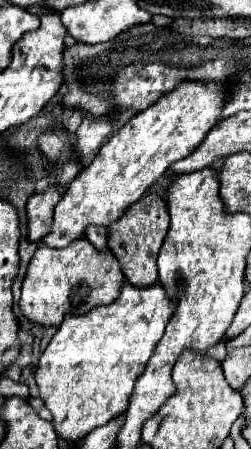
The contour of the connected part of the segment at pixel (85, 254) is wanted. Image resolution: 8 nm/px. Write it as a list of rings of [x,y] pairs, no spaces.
[[[78,238],[66,248],[38,244],[38,250],[28,264],[28,272],[22,282],[20,310],[36,324],[60,326],[64,314],[68,312],[86,314],[98,304],[110,304],[116,300],[124,282],[126,278],[122,266],[110,248],[96,248],[86,238]]]

